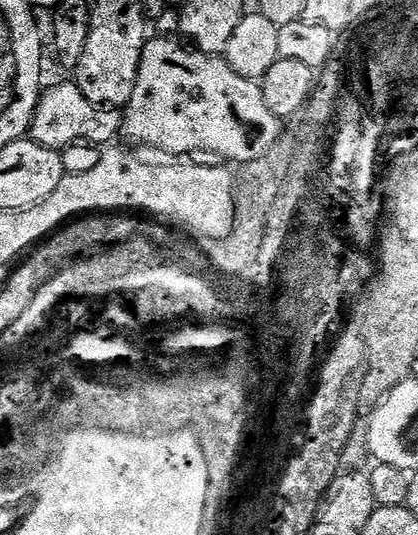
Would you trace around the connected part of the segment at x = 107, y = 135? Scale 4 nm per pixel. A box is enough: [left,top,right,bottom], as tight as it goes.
[29,80,123,152]

